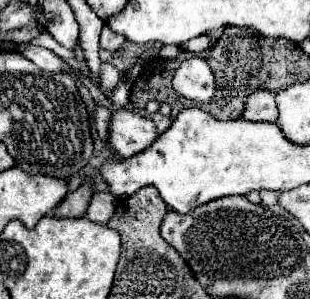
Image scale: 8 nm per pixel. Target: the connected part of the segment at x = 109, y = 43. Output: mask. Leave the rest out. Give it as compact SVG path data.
M102 28L102 34L100 34L100 48L104 50L120 50L120 46L126 42L124 36L118 36L116 32L110 32L110 28Z

